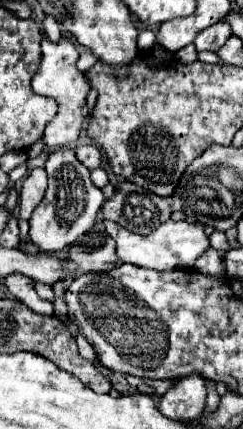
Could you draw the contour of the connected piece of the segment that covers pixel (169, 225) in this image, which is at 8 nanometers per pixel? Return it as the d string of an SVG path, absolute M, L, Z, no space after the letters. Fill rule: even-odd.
M189 219L183 221L165 221L161 227L151 231L149 235L135 235L123 229L121 225L115 225L113 221L103 221L105 231L115 239L117 243L117 259L119 263L131 263L145 269L157 269L157 271L175 271L175 269L191 269L195 265L195 259L209 247L209 237L205 235L203 227L191 223Z

